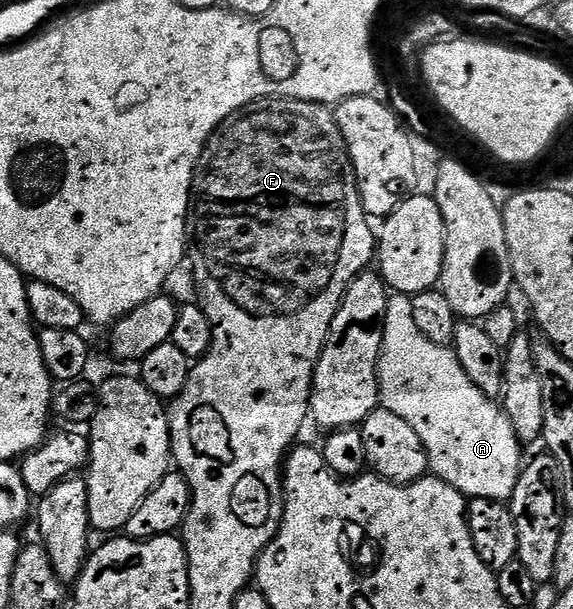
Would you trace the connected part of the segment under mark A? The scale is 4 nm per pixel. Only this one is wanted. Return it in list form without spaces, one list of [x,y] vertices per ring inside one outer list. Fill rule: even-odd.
[[[394,294],[387,305],[379,382],[380,406],[395,413],[395,417],[403,417],[403,421],[407,421],[407,425],[411,425],[411,429],[419,433],[419,441],[423,441],[425,451],[429,455],[429,471],[436,478],[442,479],[470,500],[508,501],[513,498],[513,490],[519,481],[523,466],[523,444],[517,439],[504,406],[496,398],[485,395],[471,381],[471,377],[463,373],[463,365],[459,365],[459,357],[452,346],[440,347],[423,337],[419,325],[415,325],[413,301],[408,295]]]

